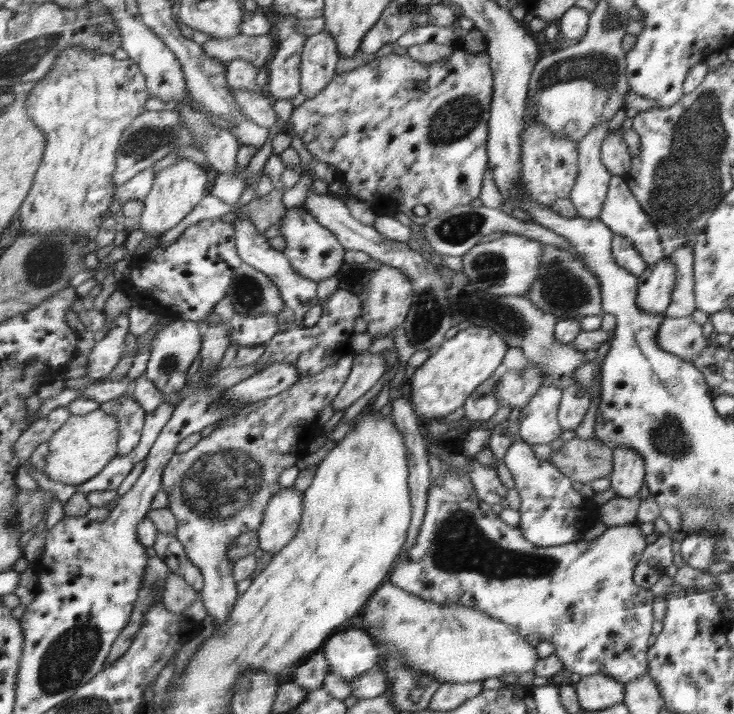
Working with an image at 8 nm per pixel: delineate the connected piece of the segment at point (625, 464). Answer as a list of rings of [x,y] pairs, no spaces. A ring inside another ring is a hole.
[[[613,449],[613,472],[610,476],[611,487],[618,497],[632,498],[638,495],[644,482],[646,470],[640,453],[632,449]]]

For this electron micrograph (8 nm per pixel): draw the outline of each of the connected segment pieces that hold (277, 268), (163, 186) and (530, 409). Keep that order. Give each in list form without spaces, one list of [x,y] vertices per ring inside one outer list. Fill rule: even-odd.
[[[236,206],[236,222],[234,223],[236,229],[236,244],[237,250],[241,258],[244,259],[246,264],[251,267],[256,267],[260,272],[263,272],[277,287],[286,306],[286,310],[293,313],[293,320],[299,323],[304,318],[308,310],[314,308],[319,303],[316,296],[318,290],[317,282],[306,278],[305,276],[298,275],[297,272],[291,267],[287,256],[282,252],[270,247],[264,235],[260,235],[256,227],[248,220],[239,217]]]
[[[178,158],[177,163],[166,170],[161,170],[155,176],[149,193],[142,200],[143,212],[140,214],[139,229],[144,230],[148,237],[158,237],[168,233],[168,230],[175,228],[180,221],[183,221],[184,217],[187,217],[204,198],[204,192],[208,186],[208,176],[204,169],[189,159]]]
[[[542,385],[521,410],[518,433],[528,445],[548,445],[562,435],[558,421],[562,398],[562,389]]]

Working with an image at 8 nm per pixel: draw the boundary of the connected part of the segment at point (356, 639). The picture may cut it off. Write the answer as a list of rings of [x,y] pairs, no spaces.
[[[350,628],[327,638],[322,650],[330,672],[347,681],[378,666],[380,654],[373,638],[362,629]]]

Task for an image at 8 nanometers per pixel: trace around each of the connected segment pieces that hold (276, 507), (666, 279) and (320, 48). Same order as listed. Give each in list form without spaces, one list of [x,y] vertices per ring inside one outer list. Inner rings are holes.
[[[283,487],[280,494],[271,499],[257,530],[263,551],[276,554],[299,532],[303,519],[302,496],[296,487]]]
[[[665,256],[654,266],[648,266],[638,277],[639,309],[652,314],[655,312],[666,314],[678,280],[678,270],[675,267],[675,262],[671,262],[669,256]]]
[[[326,31],[307,38],[303,48],[301,65],[302,96],[304,95],[306,100],[310,100],[310,98],[314,98],[314,96],[322,92],[332,78],[337,75],[335,68],[340,57],[339,53],[335,41]]]

